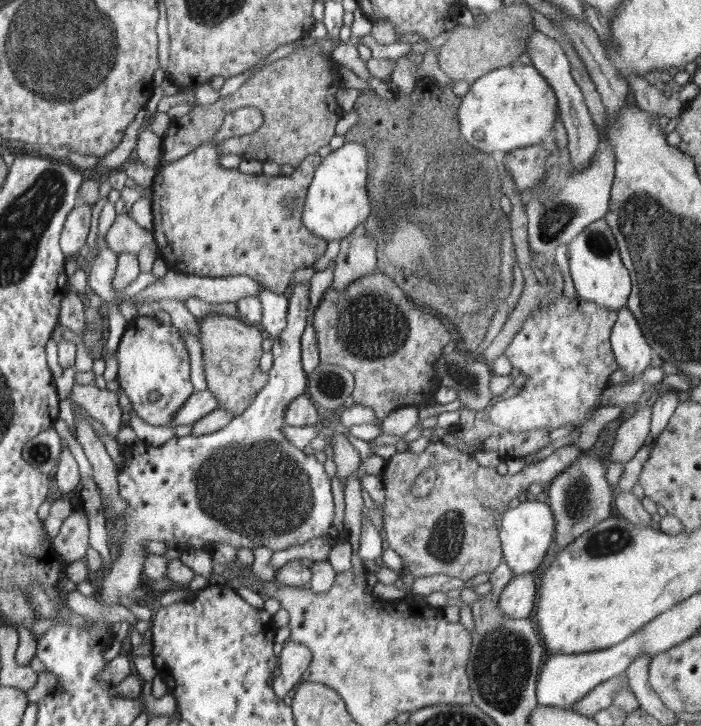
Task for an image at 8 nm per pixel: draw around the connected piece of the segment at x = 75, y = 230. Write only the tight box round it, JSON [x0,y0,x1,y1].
[62,204,92,257]

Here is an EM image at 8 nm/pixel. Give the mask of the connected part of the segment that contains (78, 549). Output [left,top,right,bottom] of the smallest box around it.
[52,502,89,563]

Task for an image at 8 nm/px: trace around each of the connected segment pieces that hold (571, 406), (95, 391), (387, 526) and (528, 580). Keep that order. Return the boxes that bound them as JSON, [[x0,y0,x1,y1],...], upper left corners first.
[[491,294,619,433],[70,383,122,438],[379,441,581,581],[498,573,537,619]]

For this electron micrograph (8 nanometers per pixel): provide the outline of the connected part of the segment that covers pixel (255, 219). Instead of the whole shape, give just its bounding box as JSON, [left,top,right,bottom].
[151,106,328,295]

